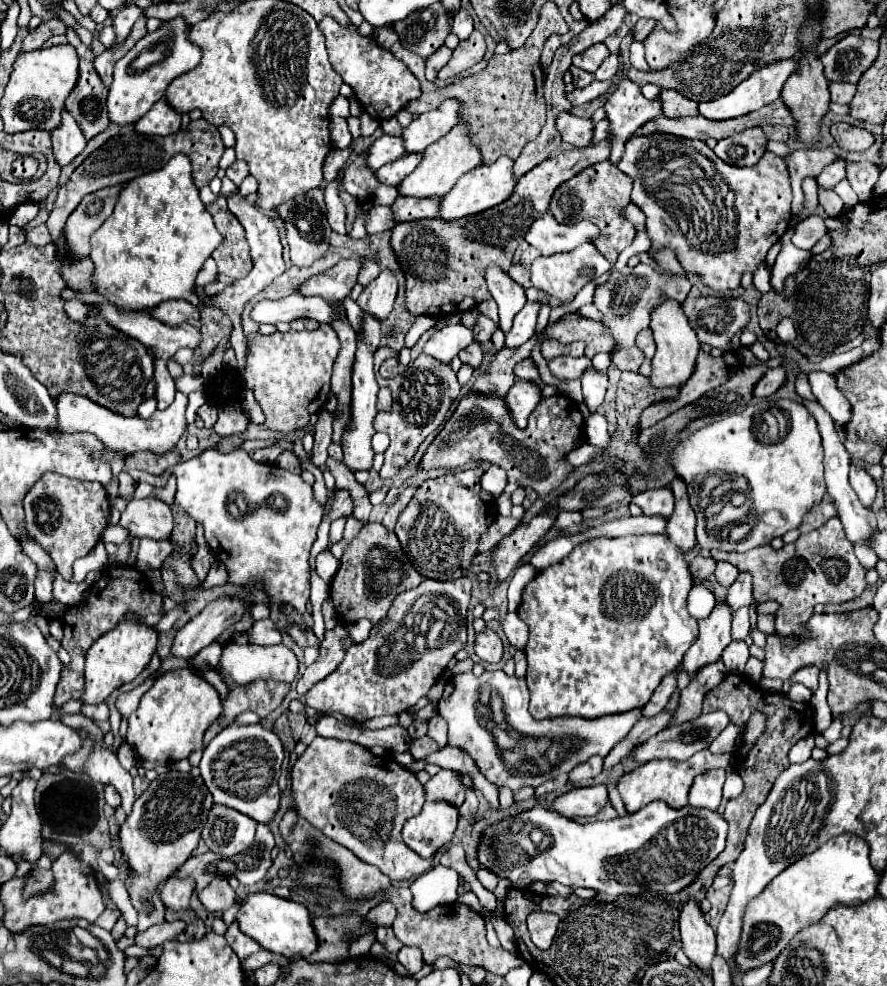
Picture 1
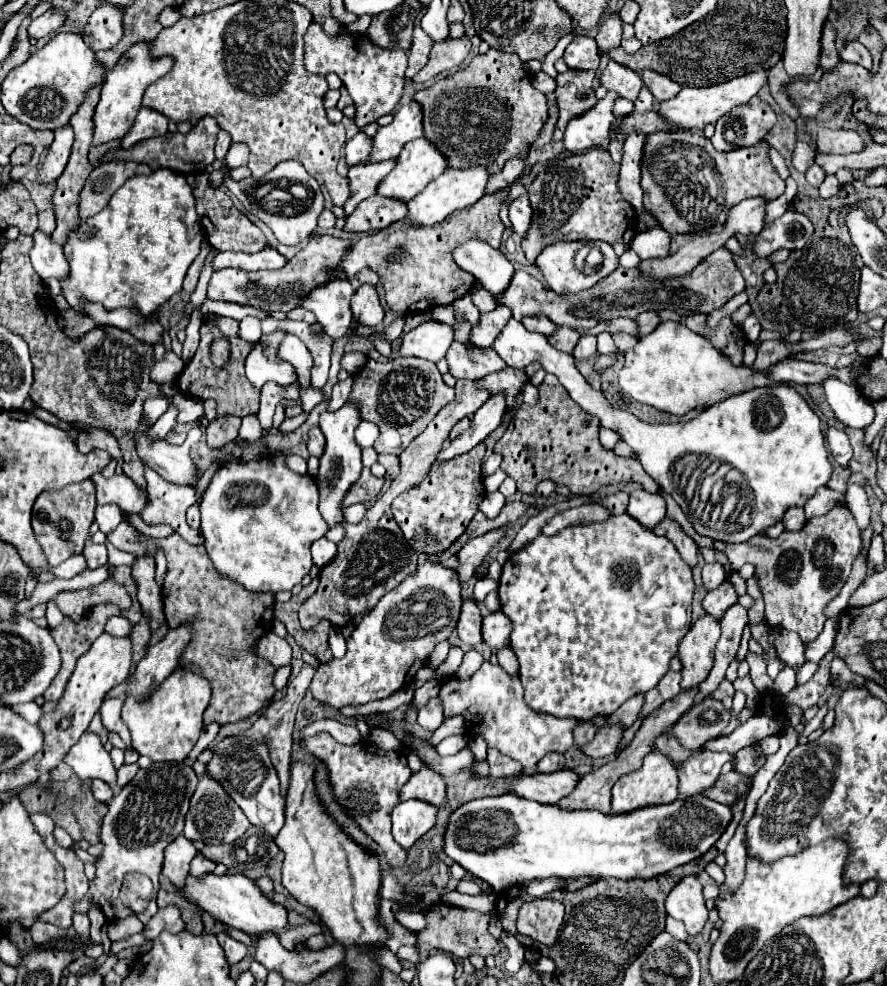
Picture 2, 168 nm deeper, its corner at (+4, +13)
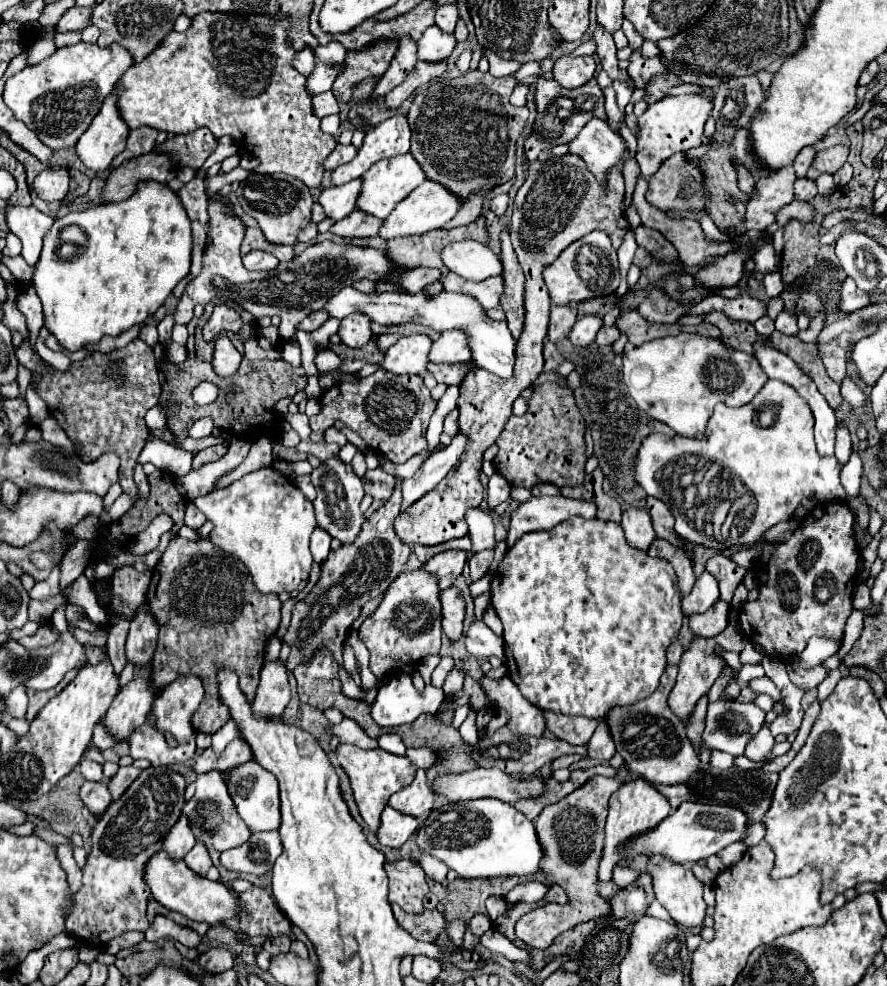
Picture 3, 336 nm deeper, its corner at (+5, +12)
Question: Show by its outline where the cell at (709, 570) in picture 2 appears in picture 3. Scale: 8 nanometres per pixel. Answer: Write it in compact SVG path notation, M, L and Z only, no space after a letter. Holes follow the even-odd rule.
M704 571L704 573L696 579L694 589L690 591L690 595L682 599L684 615L704 613L706 609L710 609L710 605L716 603L716 599L718 599L718 581L714 579L712 573Z

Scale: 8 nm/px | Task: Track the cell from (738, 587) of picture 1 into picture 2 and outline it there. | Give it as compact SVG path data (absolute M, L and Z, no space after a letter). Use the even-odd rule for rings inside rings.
M723 582L719 588L707 592L707 596L703 598L703 610L709 616L713 616L715 620L721 620L723 614L725 614L725 610L729 606L733 606L735 602L737 602L737 592L733 590L731 584Z

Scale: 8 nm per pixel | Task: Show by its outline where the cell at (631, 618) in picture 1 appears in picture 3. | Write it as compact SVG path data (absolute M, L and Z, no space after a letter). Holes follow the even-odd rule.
M570 517L568 521L556 525L550 531L526 533L504 555L496 575L492 577L490 595L492 595L492 607L496 609L504 625L504 643L506 643L504 651L506 651L508 673L510 673L510 679L518 685L520 693L542 711L552 711L560 715L582 715L582 717L590 717L598 721L604 719L606 713L614 709L614 705L630 705L634 701L642 701L650 697L654 689L658 689L660 677L666 669L666 649L674 639L678 639L678 631L684 621L682 595L678 593L678 579L674 575L674 567L662 557L650 557L646 551L626 545L622 525L614 521L602 521L602 519Z

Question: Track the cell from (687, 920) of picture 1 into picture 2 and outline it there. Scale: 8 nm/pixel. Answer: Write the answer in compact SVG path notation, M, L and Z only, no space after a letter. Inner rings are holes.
M683 876L665 898L667 914L675 920L681 920L689 932L695 936L703 930L707 922L707 908L703 898L703 886L697 876Z

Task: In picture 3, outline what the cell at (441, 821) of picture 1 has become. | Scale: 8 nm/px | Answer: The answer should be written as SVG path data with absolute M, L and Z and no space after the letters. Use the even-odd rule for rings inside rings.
M386 807L382 813L382 825L376 835L378 835L380 845L390 847L390 849L398 849L410 839L410 835L418 827L420 827L420 823L416 817L410 817L406 813L398 813L396 809Z

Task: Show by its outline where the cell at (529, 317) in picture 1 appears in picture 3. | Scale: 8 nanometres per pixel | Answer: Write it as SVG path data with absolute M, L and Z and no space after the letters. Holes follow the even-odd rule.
M458 329L442 333L438 341L434 341L430 349L432 363L468 363L470 347L466 345L466 333L458 333Z

